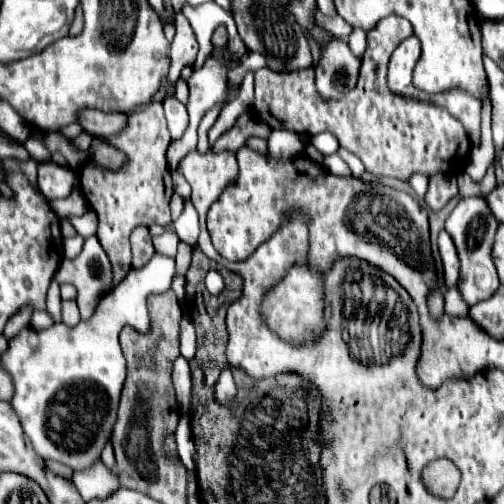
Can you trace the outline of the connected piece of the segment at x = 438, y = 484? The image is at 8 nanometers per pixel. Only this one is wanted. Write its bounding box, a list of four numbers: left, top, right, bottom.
[424,459,460,497]

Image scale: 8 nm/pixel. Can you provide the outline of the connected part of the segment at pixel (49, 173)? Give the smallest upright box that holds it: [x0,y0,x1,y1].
[38,161,74,199]

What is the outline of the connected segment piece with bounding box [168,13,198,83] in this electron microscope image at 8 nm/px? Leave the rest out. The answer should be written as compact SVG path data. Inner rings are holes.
M178 13L174 17L174 23L176 23L176 37L172 41L172 53L170 53L172 65L170 65L168 83L174 83L180 77L182 67L188 63L194 63L198 55L198 41L190 21L182 13Z

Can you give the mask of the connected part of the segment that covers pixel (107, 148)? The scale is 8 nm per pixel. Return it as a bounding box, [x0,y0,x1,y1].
[90,137,127,169]

